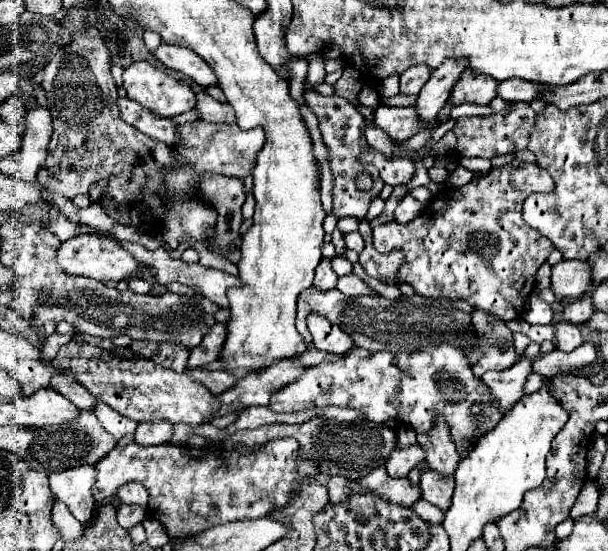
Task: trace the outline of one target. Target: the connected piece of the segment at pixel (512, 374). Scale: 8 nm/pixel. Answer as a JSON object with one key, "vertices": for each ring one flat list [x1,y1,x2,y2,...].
{"vertices":[[523,357,519,363,505,371,489,371,481,377,481,381,491,391,491,403,501,413,507,413,523,397,523,385,531,373,531,361,533,359]]}

